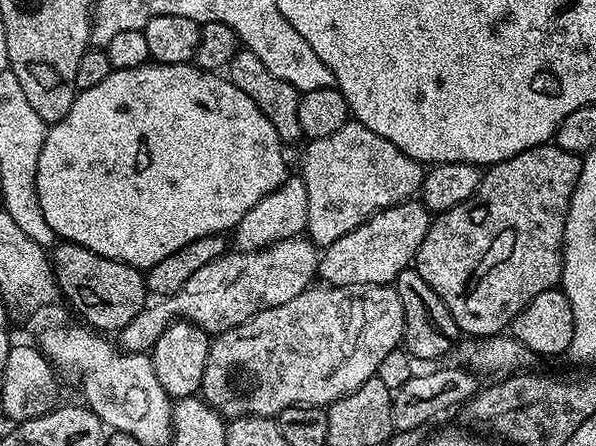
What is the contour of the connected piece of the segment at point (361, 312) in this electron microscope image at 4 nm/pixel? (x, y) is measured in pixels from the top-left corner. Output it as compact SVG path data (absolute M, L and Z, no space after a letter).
M393 284L388 285L359 285L357 287L311 287L305 289L296 299L288 299L288 303L280 303L280 307L261 309L250 321L240 323L228 331L217 334L211 340L208 359L204 367L204 379L200 396L211 409L221 413L223 418L236 417L273 417L277 418L280 411L284 411L293 405L317 405L329 407L336 399L340 399L346 393L356 391L370 377L375 376L380 367L384 355L388 355L393 349L399 348L404 341L404 303L400 303L400 295Z

